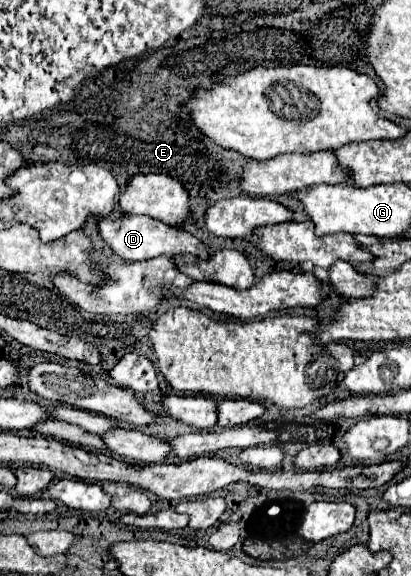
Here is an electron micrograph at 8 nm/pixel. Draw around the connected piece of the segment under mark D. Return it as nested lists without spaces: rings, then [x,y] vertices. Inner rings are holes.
[[[123,215],[123,217],[117,217],[113,221],[111,219],[101,219],[97,223],[97,229],[99,229],[101,239],[123,261],[145,261],[145,259],[159,257],[159,255],[173,257],[177,253],[191,253],[191,255],[197,255],[201,259],[209,257],[207,247],[197,237],[193,237],[191,233],[181,231],[181,229],[177,229],[173,225],[165,225],[165,223],[157,221],[157,219],[151,219],[147,215]]]

